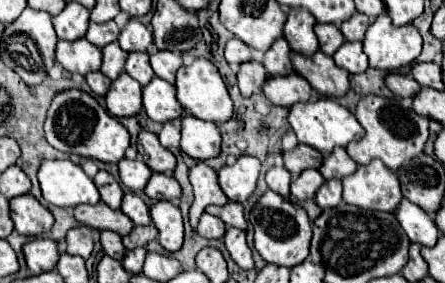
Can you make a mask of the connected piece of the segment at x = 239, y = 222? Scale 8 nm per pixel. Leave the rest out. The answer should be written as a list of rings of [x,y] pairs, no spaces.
[[[227,202],[225,206],[207,206],[205,208],[209,214],[219,216],[227,226],[247,230],[247,220],[243,214],[243,206],[239,202]]]

